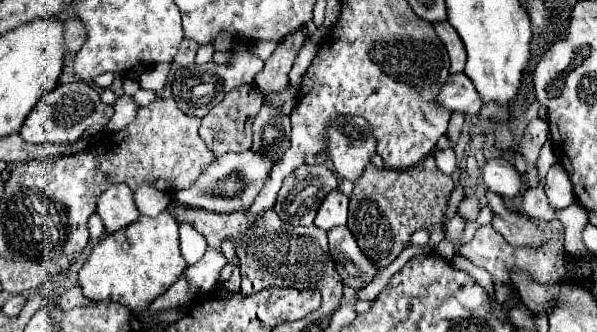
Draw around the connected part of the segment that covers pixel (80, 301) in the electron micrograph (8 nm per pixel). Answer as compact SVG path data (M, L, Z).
M70 286L68 290L64 290L58 298L56 298L56 308L60 310L68 310L74 306L86 306L90 300L82 294L80 286Z

